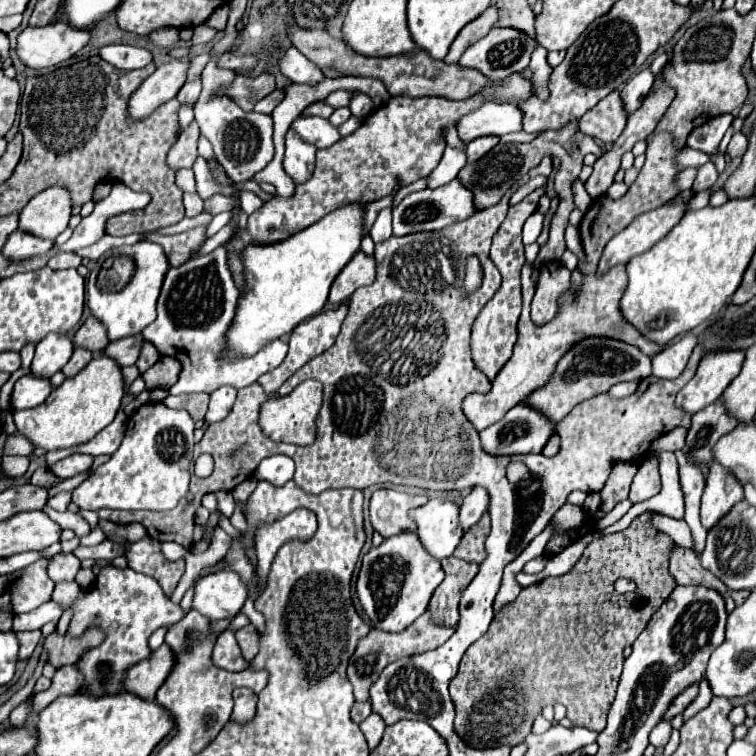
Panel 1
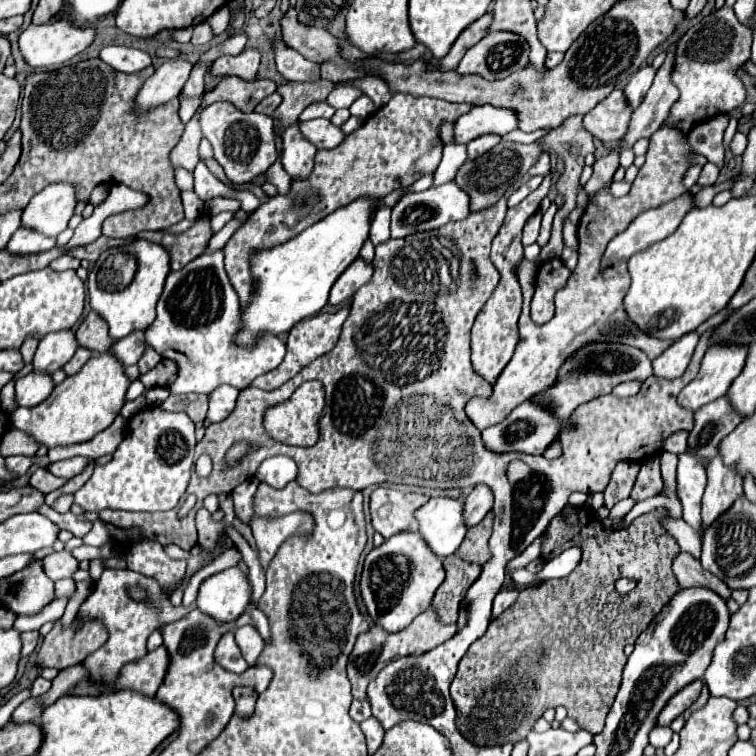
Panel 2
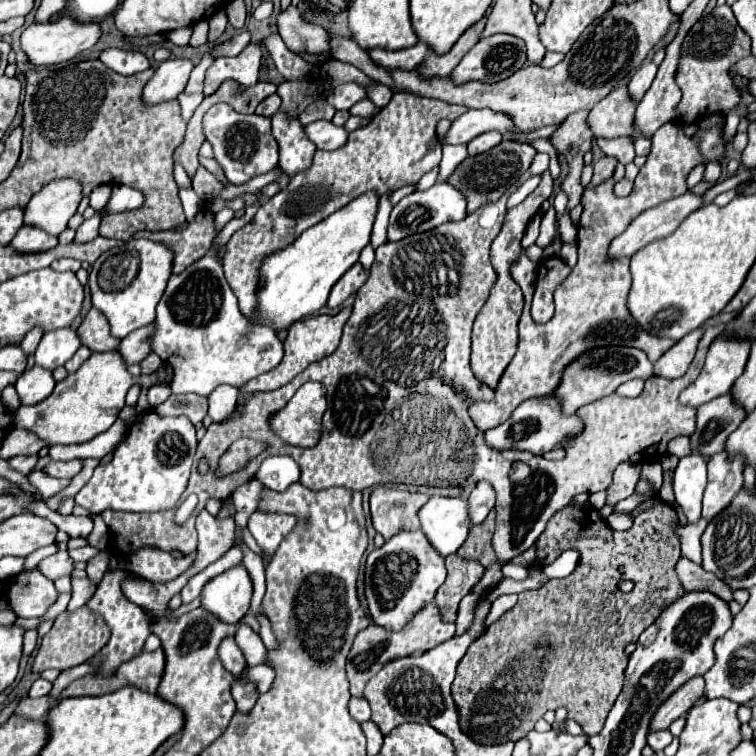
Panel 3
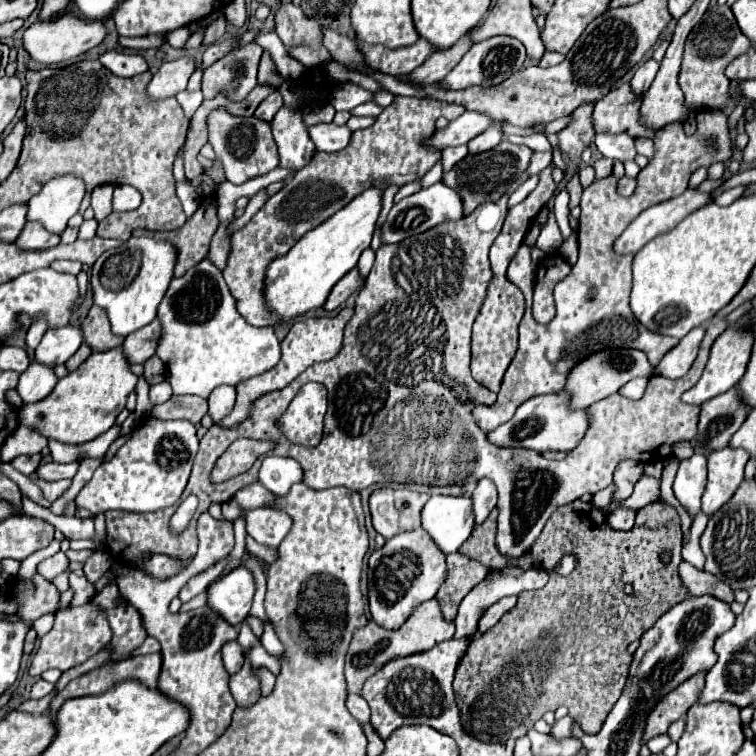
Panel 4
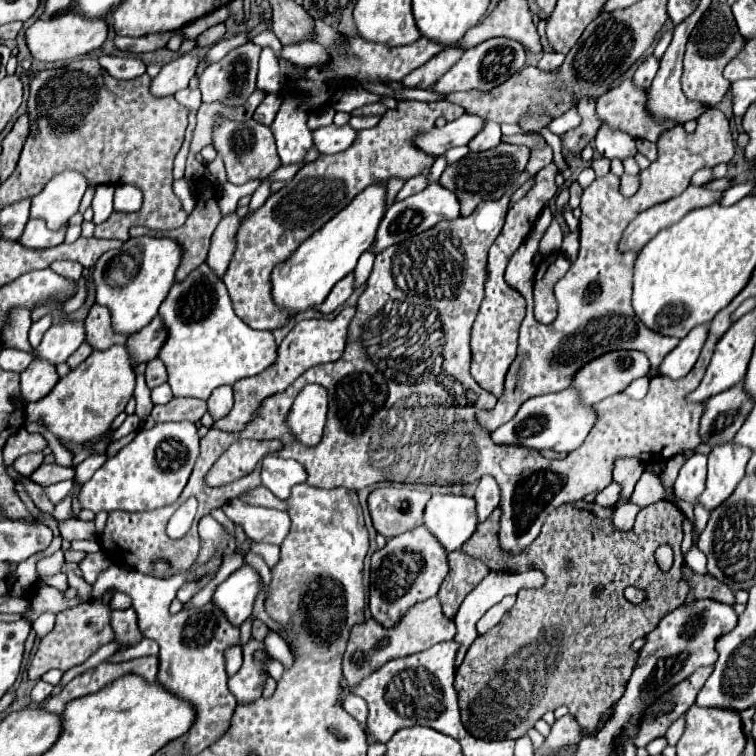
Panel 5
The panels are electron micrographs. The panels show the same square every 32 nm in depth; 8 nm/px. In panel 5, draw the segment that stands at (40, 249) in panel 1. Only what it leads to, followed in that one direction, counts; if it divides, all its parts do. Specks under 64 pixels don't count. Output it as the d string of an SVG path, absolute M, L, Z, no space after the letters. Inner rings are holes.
M28 220L28 224L26 224L18 242L24 248L34 248L34 250L52 248L52 246L58 246L64 240L64 230L66 230L66 226L62 230L52 232L52 230L46 228L46 224L42 220Z

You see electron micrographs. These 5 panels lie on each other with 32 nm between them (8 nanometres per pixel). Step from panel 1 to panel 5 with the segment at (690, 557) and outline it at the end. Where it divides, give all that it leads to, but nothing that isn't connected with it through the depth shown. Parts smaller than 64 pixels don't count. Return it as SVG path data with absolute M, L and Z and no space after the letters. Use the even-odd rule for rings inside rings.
M688 564L682 566L682 578L688 582L688 586L694 590L696 598L712 598L724 604L734 604L735 594L720 580L716 580L712 574L698 574Z

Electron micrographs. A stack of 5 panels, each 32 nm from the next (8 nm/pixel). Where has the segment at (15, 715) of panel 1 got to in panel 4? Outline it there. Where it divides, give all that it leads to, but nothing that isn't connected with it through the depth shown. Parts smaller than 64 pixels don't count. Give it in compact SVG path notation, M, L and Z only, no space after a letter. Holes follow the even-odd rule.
M52 692L39 700L34 699L27 700L19 706L18 710L37 715L46 713L48 712L49 704L54 695L55 692Z

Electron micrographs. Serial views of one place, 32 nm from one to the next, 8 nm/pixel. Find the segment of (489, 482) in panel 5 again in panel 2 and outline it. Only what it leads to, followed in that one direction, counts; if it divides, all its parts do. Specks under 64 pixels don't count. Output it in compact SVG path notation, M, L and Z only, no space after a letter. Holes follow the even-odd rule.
M482 484L476 486L464 500L464 510L462 510L462 518L464 518L464 526L476 526L492 508L492 492L488 492L488 488L484 488Z

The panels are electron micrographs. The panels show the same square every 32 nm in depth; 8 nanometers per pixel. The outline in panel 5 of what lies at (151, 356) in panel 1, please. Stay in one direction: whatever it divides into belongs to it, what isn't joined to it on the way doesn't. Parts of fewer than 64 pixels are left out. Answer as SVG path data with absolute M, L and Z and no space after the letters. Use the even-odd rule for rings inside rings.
M154 358L154 360L150 360L150 362L146 364L146 374L144 374L144 376L146 376L148 388L154 388L154 386L166 382L166 378L168 378L166 368L164 368L164 364L162 364L160 358Z

